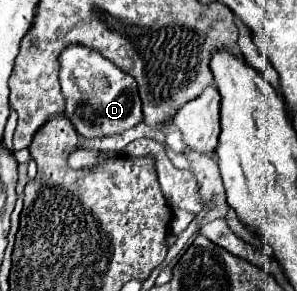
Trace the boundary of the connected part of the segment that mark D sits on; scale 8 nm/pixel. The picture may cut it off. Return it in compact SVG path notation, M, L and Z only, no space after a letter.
M69 45L61 57L61 89L67 99L65 115L75 125L77 133L87 139L119 135L143 121L141 99L137 93L137 81L123 73L117 65L105 59L101 53L91 51L83 45Z

